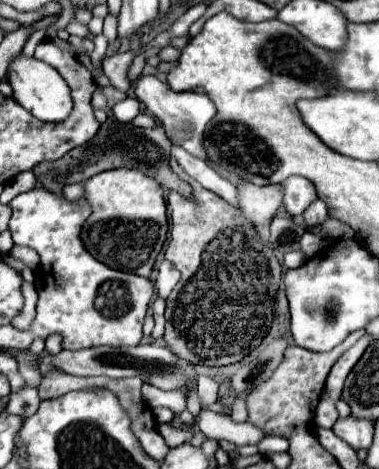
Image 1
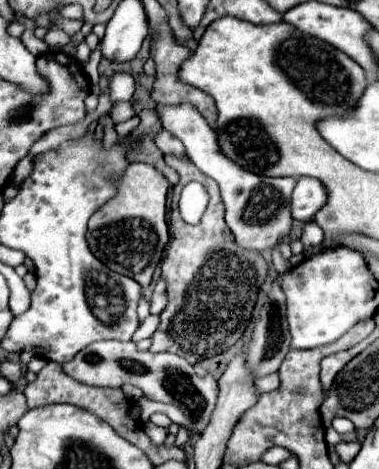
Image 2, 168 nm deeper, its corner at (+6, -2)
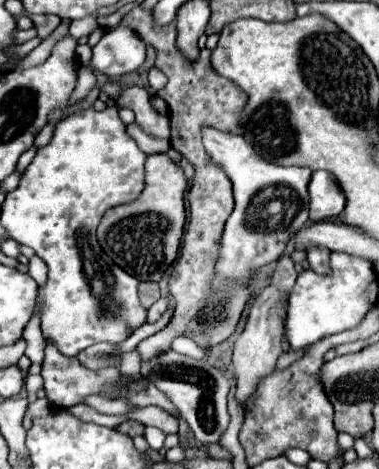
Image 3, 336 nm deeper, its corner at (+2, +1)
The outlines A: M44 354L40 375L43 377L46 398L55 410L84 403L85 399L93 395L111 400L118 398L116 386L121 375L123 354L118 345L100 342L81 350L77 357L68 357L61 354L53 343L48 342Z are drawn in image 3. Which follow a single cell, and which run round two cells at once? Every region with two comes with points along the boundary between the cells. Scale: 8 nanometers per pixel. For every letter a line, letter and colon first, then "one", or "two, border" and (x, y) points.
A: two, border (77, 357), (78, 361), (89, 369), (119, 368)

